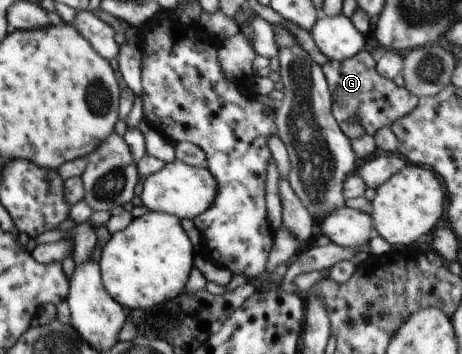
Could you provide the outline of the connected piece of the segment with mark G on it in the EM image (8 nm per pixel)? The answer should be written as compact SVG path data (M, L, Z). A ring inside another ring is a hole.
M365 49L342 62L328 60L321 69L332 95L333 117L350 140L357 140L363 135L374 136L377 130L391 127L395 120L400 120L417 107L419 98L406 87L399 88L392 79L380 76L375 60Z

